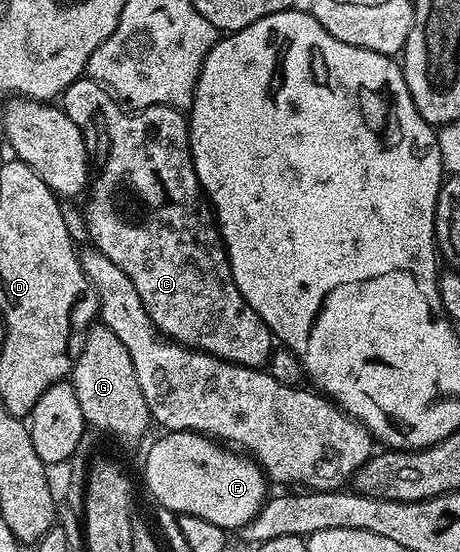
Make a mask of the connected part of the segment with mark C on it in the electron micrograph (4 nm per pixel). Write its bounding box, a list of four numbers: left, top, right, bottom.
[60,76,276,367]

